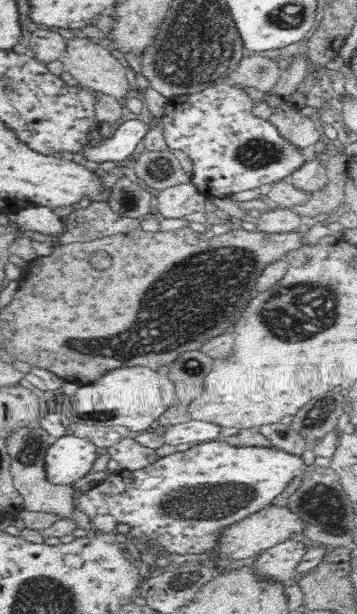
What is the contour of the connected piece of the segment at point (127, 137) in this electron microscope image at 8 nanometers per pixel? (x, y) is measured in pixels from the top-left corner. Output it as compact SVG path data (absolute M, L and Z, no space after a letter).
M137 119L123 121L114 129L110 138L106 137L95 146L85 147L79 157L95 164L127 160L135 152L139 140L142 140L146 132L147 124Z

